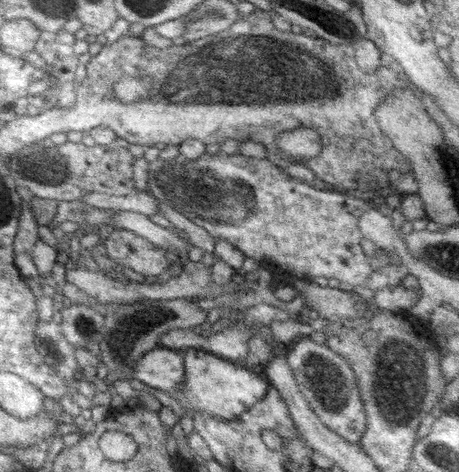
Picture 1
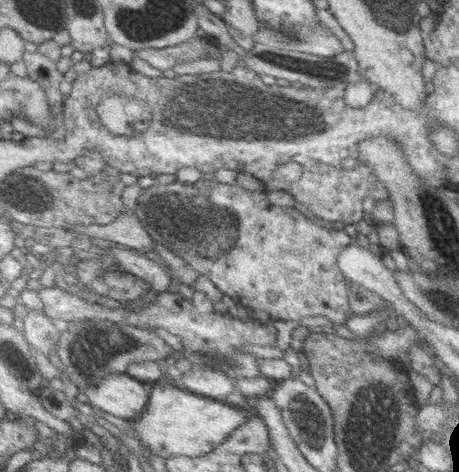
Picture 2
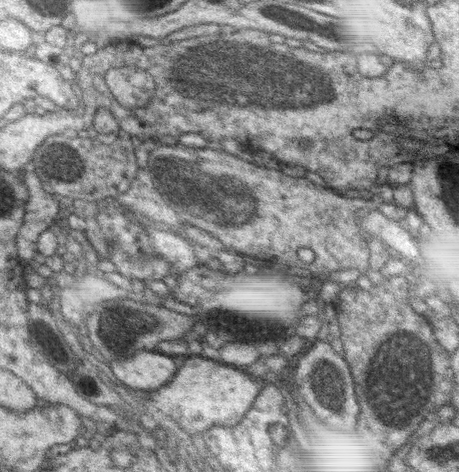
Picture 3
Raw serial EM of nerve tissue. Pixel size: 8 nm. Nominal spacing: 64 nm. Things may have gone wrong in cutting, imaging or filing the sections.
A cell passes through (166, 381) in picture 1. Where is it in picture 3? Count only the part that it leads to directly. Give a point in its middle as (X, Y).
(147, 371)

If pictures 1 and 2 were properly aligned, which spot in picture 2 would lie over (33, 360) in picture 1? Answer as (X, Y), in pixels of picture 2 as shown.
(0, 371)

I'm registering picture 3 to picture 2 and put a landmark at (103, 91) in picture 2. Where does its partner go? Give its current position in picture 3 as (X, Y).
(111, 66)

